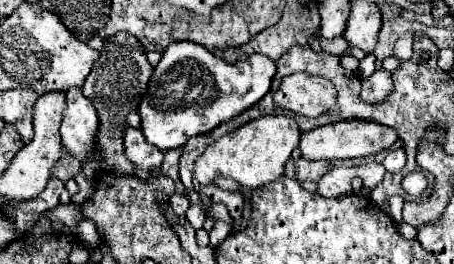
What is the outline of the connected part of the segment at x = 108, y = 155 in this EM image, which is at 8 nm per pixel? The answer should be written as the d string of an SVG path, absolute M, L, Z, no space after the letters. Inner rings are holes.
M107 41L103 45L99 59L95 61L89 77L85 79L85 83L81 87L85 97L89 97L93 101L97 115L99 115L97 155L101 157L101 167L107 173L117 173L117 175L133 173L133 165L125 157L125 151L123 151L123 133L127 129L127 113L137 111L137 103L145 95L151 73L153 73L153 67L149 65L143 51L121 47L121 45Z

